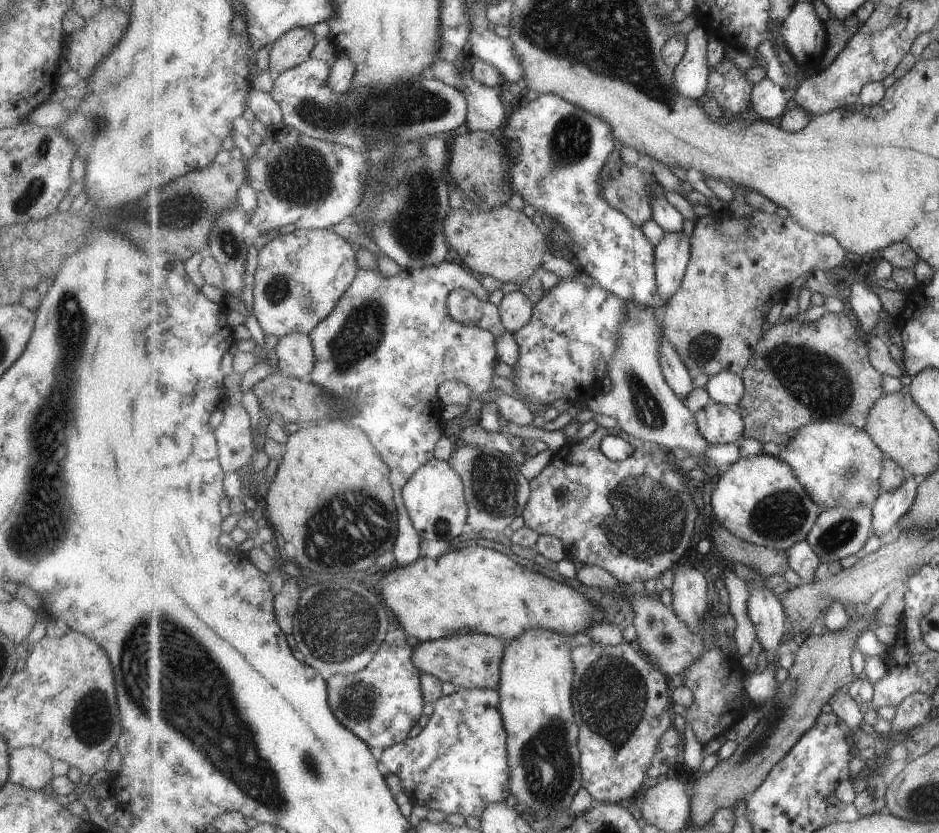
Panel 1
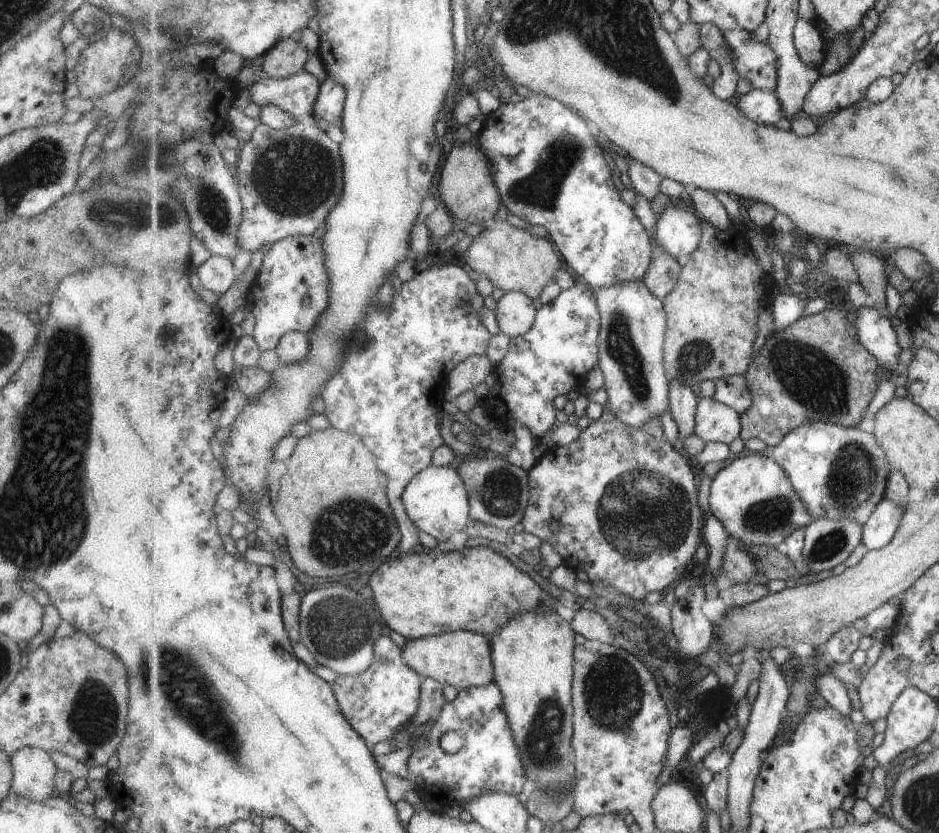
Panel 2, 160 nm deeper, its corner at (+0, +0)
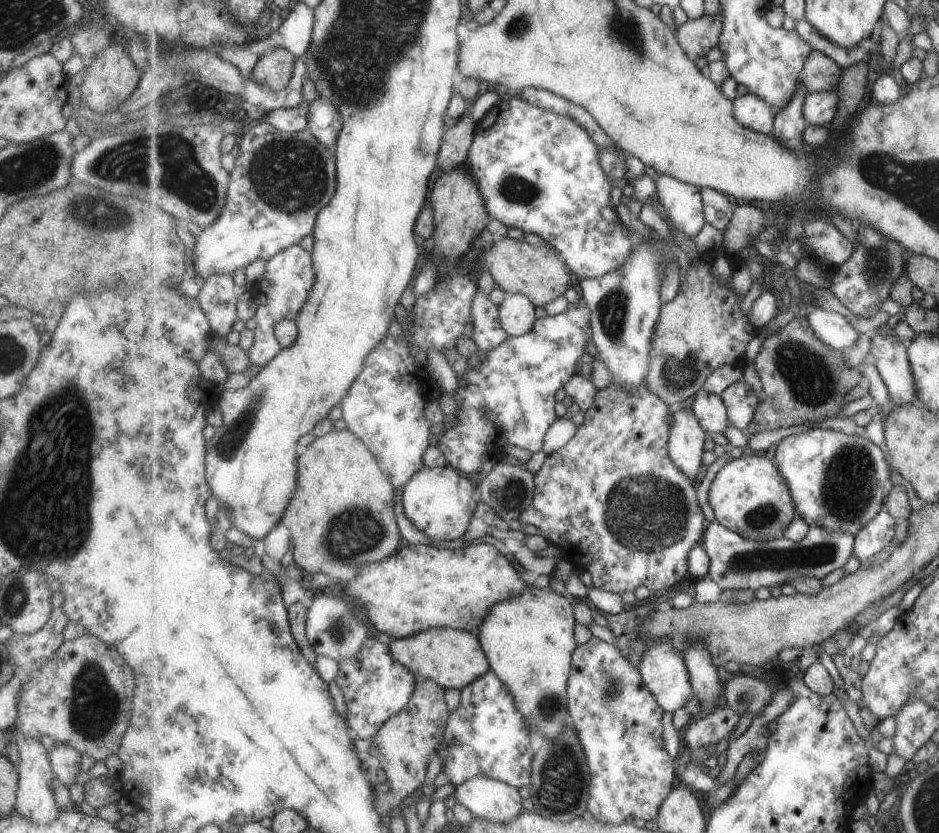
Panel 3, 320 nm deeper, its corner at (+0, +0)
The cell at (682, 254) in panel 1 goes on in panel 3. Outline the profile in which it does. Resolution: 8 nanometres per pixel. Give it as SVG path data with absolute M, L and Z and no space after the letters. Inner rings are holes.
M656 173L657 195L670 222L684 235L695 240L706 222L704 196L698 186L673 175Z

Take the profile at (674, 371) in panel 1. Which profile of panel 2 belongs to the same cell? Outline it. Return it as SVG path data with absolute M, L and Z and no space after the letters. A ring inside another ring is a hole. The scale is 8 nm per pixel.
M678 380L671 381L670 410L678 428L678 438L675 441L677 447L691 434L696 434L696 414L700 399L689 385Z

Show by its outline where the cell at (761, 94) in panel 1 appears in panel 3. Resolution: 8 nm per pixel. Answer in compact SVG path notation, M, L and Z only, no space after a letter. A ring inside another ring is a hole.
M748 92L734 100L734 115L743 126L749 127L758 133L771 135L774 132L774 122L777 112L772 106Z

